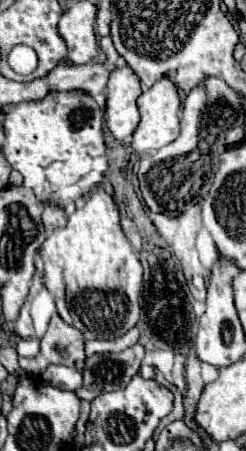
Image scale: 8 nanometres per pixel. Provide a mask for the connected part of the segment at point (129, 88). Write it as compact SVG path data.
M130 65L116 67L108 79L106 125L116 139L126 139L134 133L140 115L136 99L140 95L140 79Z

